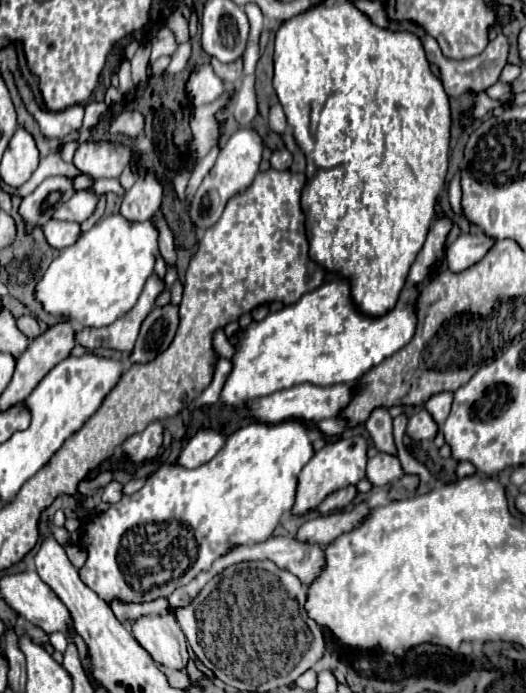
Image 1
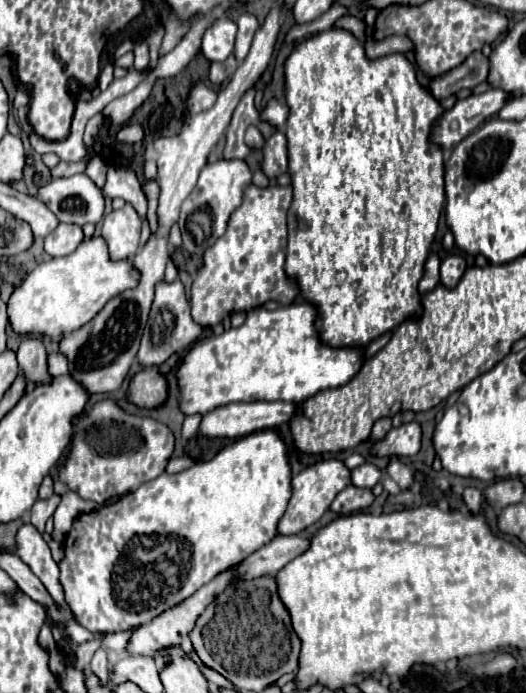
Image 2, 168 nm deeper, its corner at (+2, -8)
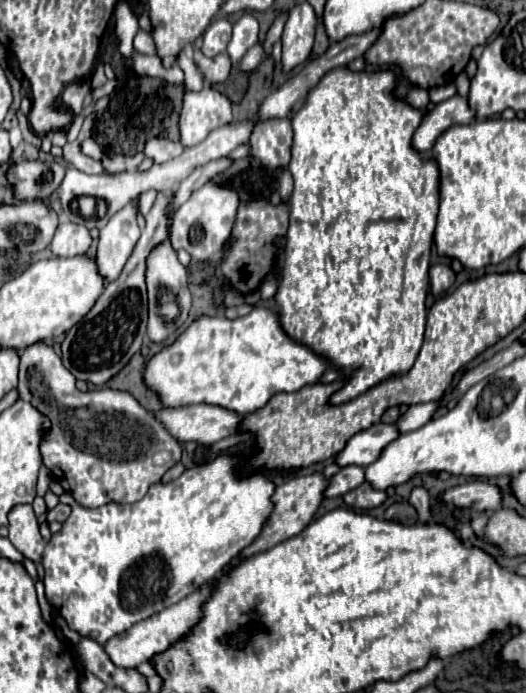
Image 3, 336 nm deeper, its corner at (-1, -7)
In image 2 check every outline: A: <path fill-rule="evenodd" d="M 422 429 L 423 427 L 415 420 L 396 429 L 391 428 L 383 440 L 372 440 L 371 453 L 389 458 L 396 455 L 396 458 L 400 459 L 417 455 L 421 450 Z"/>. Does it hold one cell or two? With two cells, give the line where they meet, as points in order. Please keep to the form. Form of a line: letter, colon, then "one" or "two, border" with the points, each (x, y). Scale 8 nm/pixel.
A: one

